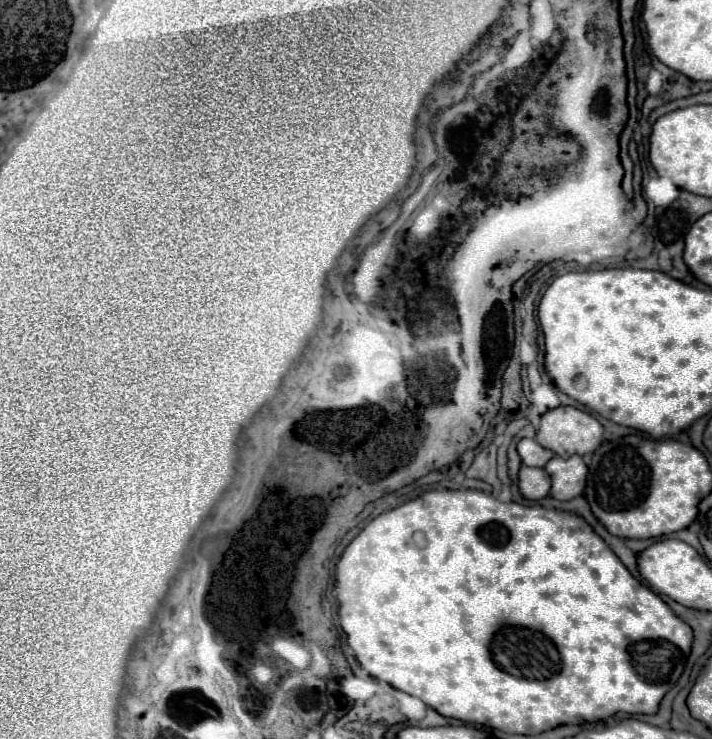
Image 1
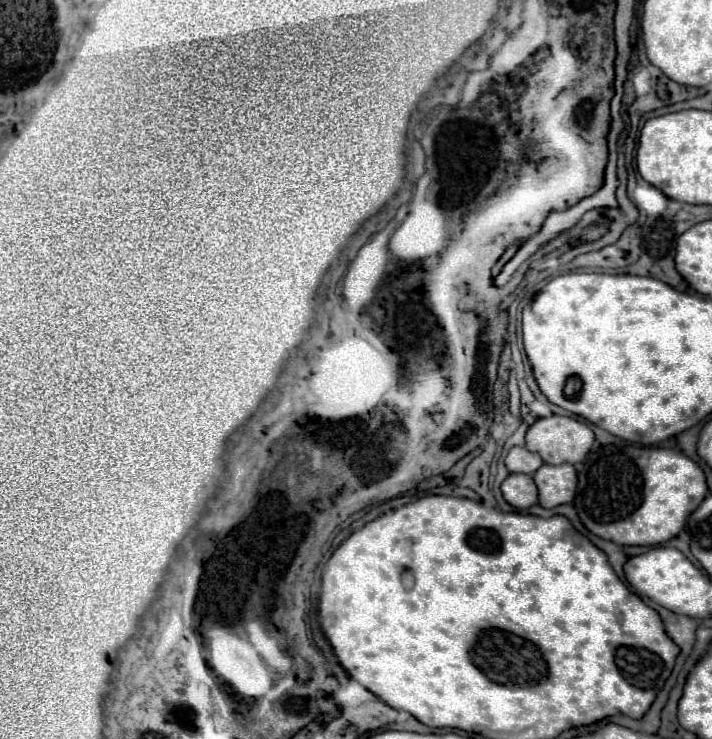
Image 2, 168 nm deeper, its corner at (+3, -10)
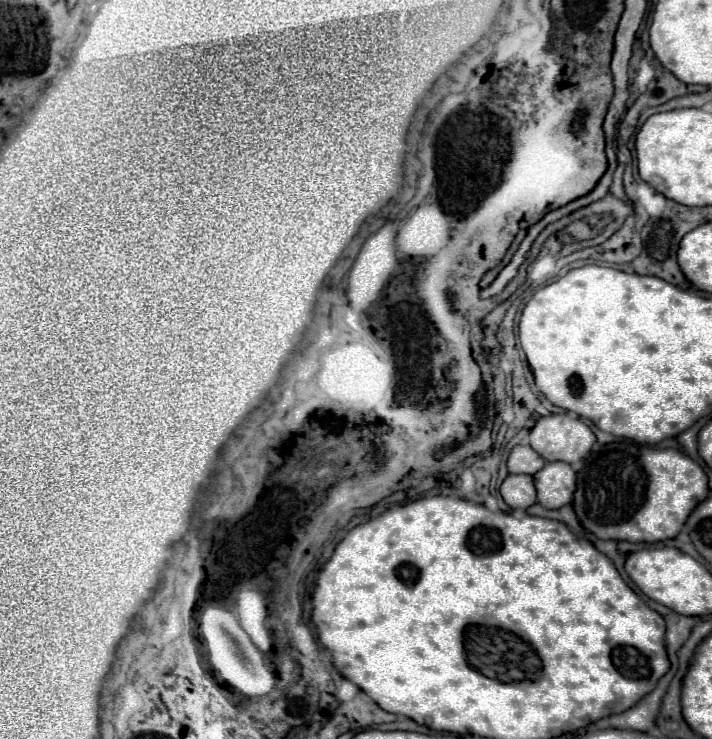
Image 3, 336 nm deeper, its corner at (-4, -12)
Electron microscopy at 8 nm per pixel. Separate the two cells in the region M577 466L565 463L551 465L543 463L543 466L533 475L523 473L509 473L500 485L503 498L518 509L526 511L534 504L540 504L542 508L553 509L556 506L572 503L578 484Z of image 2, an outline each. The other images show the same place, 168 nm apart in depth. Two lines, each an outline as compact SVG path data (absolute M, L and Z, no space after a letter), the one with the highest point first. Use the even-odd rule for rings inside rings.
M543 463L543 466L532 475L537 486L538 503L542 508L553 509L574 501L578 484L577 470L577 466L568 463Z
M509 473L500 486L503 498L518 511L526 511L538 504L537 486L532 475Z

